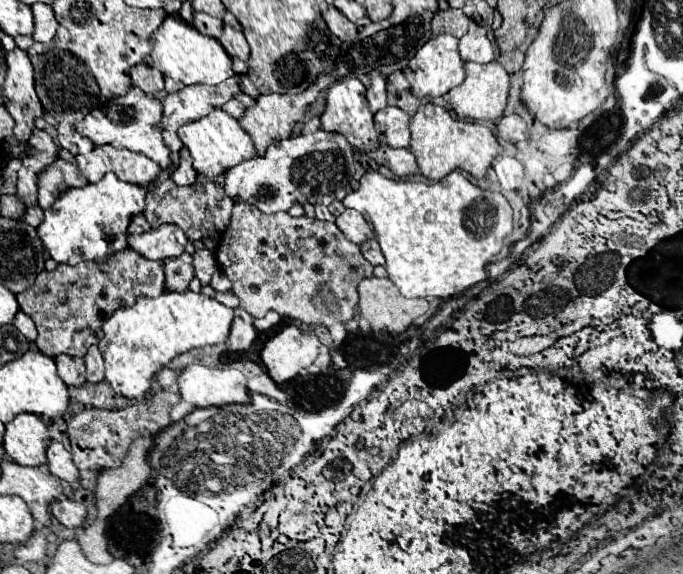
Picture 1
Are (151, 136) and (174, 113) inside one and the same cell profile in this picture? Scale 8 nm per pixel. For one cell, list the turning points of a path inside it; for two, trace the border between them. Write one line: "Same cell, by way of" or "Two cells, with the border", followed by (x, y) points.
Two cells, with the border (162, 101), (164, 107), (162, 116), (163, 137), (169, 146), (173, 160), (173, 166), (170, 169), (162, 170)

